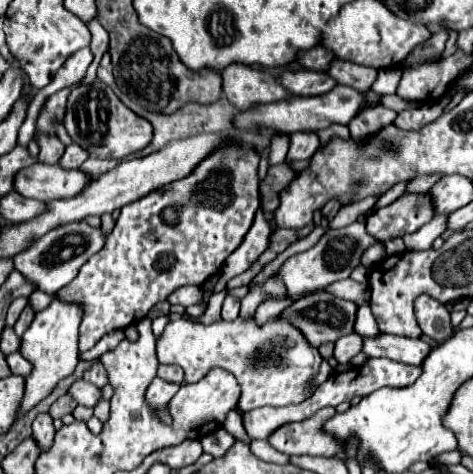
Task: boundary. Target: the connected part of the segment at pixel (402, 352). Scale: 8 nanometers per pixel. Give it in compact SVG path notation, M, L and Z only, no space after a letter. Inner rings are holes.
M379 334L377 338L363 340L363 352L377 358L391 358L403 364L421 366L425 356L431 352L431 346L421 338Z

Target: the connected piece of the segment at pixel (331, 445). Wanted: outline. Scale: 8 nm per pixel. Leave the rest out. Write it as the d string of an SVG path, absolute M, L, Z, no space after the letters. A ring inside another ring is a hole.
M321 408L315 416L307 418L305 422L293 422L277 428L277 432L271 434L269 444L287 454L287 456L325 456L333 458L345 450L337 438L333 438L329 432L323 430L325 422L335 416L335 408Z

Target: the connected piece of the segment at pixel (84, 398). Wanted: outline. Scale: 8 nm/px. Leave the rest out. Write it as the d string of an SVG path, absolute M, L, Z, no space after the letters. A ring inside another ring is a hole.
M77 380L71 390L69 390L71 396L75 396L75 400L81 404L81 406L87 406L87 408L95 408L97 402L101 400L101 388L97 388L95 384L87 382L87 380Z

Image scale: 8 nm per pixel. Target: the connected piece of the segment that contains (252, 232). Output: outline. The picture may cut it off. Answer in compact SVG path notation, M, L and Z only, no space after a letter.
M259 208L253 220L253 226L245 234L241 246L229 255L222 266L222 276L216 283L213 292L226 288L227 282L247 270L269 246L269 238L273 234L273 226L267 222L263 210Z

